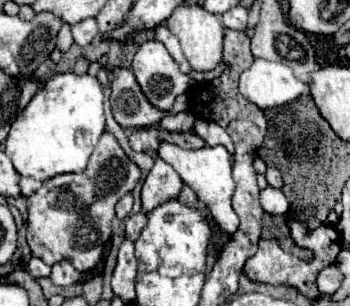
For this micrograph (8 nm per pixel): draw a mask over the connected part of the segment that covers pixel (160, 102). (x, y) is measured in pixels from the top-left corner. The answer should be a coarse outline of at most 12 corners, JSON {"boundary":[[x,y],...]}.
{"boundary":[[157,40],[139,46],[131,70],[155,108],[169,112],[191,80],[217,78],[183,76]]}

